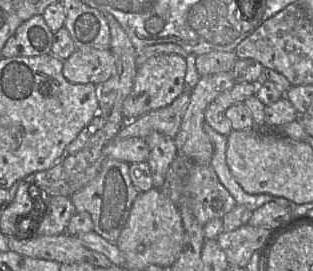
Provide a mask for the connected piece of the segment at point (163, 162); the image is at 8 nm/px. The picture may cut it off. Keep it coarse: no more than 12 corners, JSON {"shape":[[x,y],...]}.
{"shape":[[159,132],[144,141],[153,187],[160,189],[177,155],[174,139]]}

